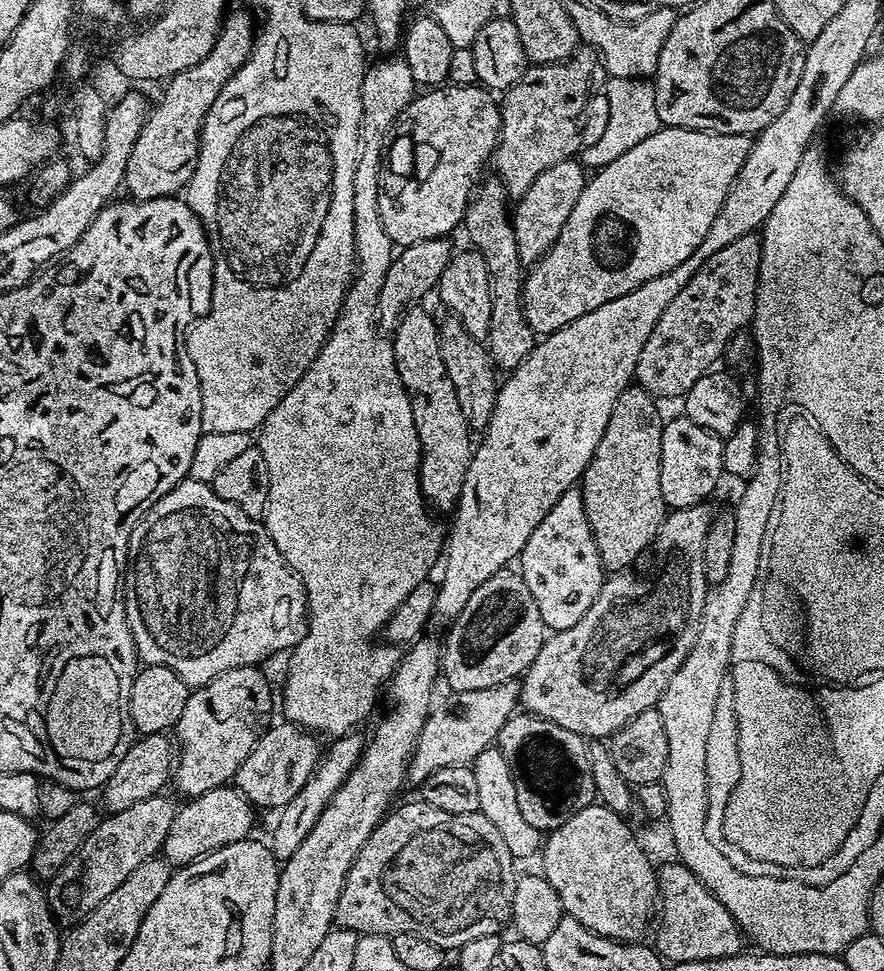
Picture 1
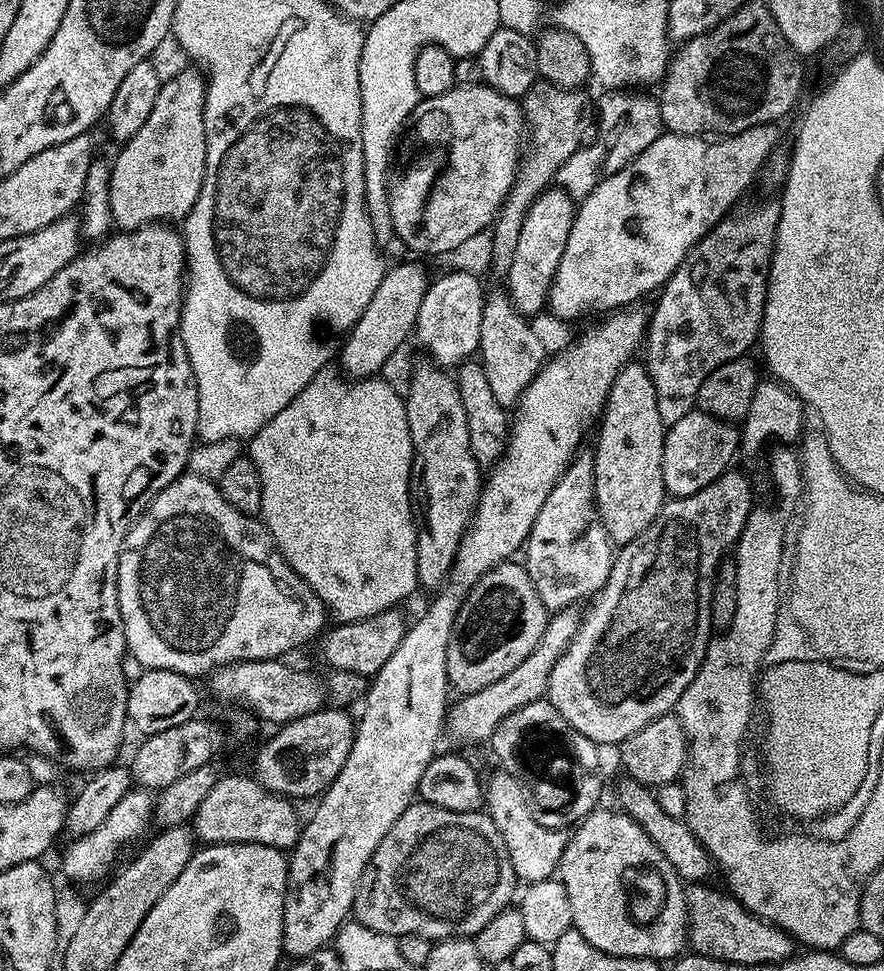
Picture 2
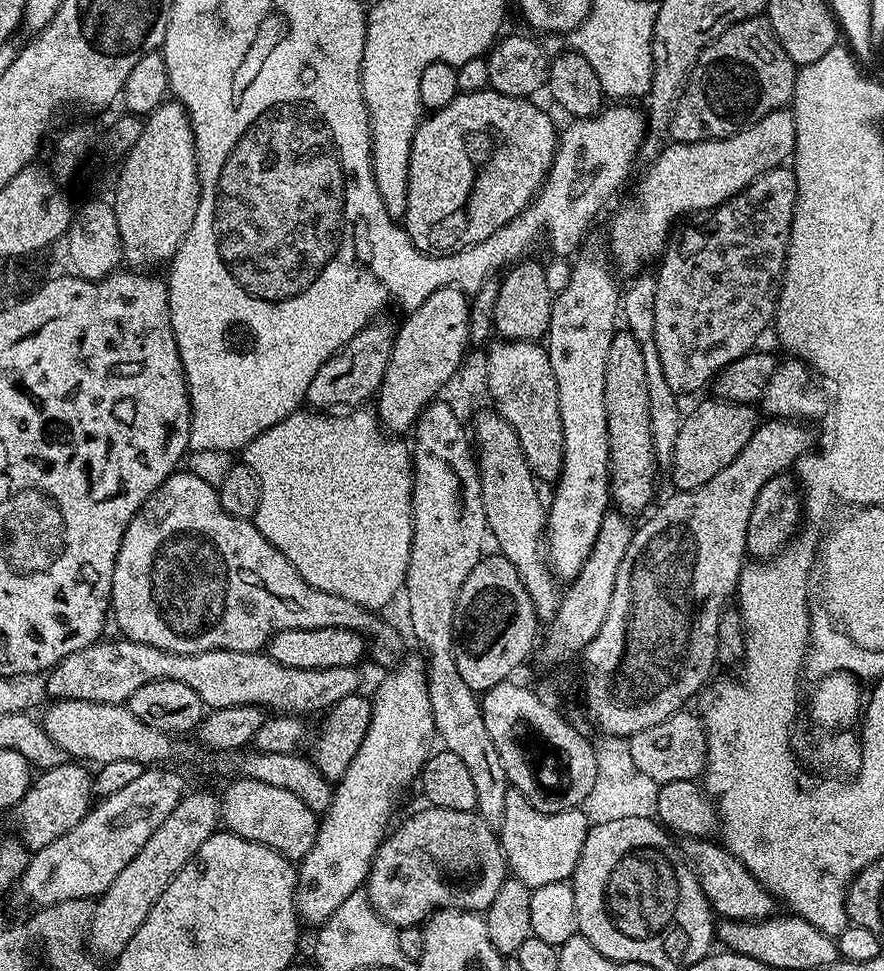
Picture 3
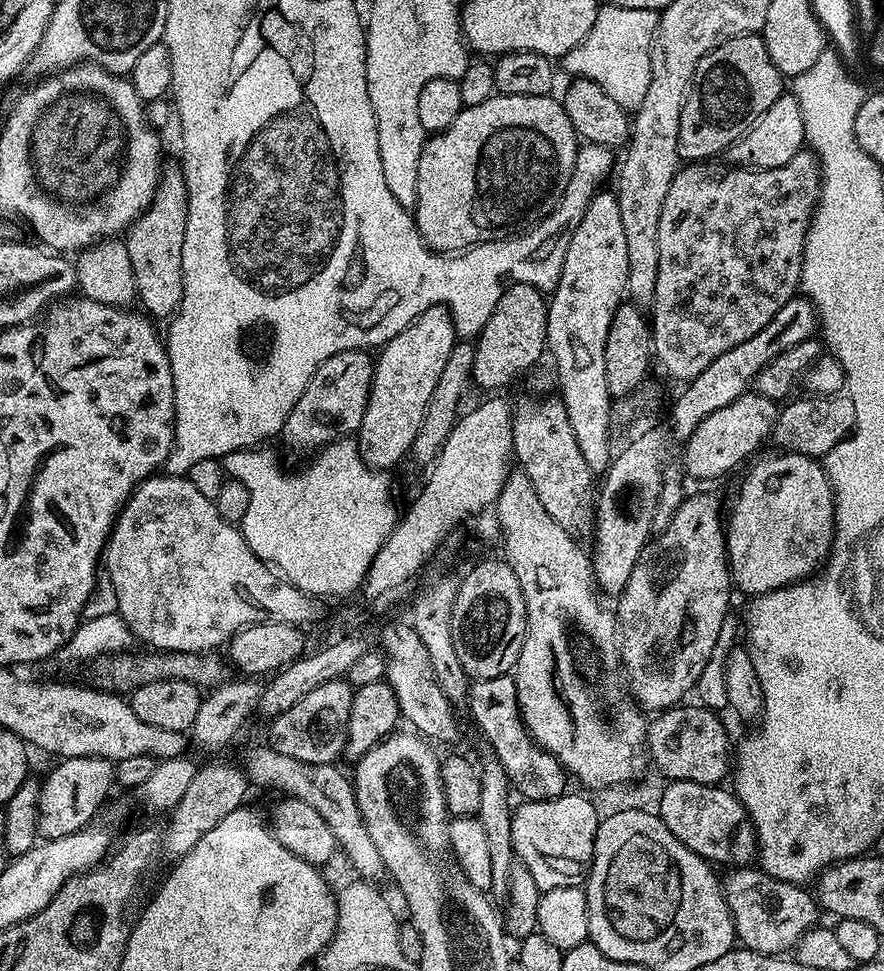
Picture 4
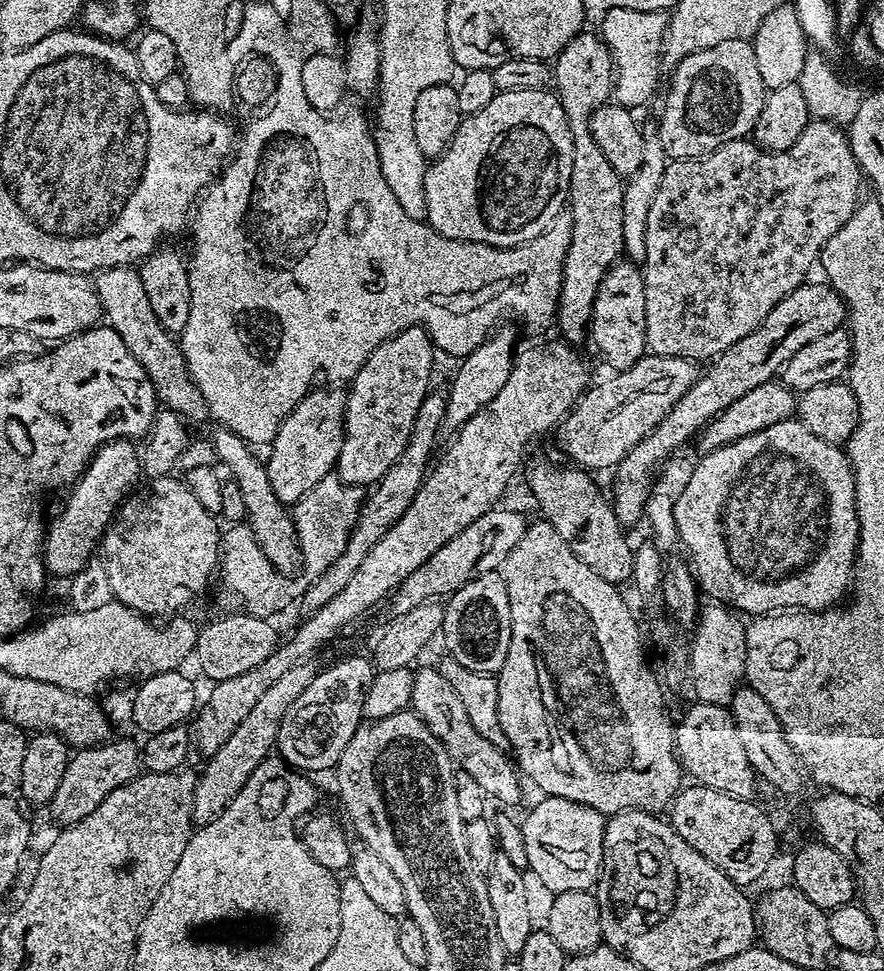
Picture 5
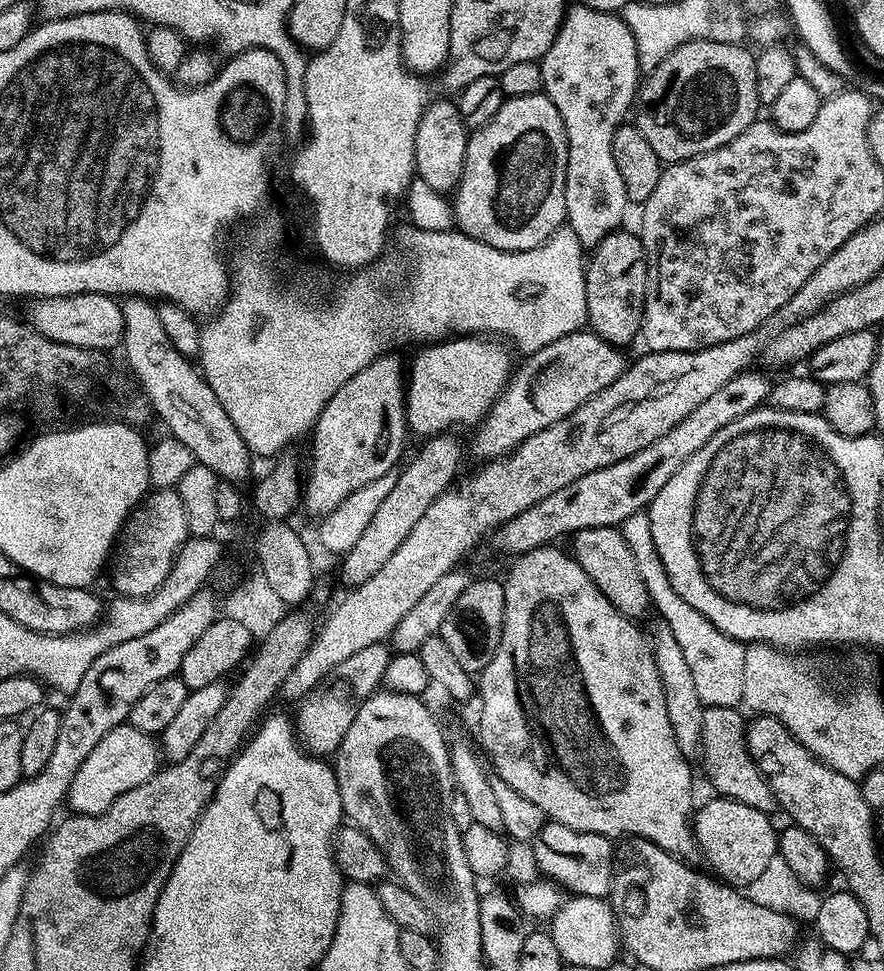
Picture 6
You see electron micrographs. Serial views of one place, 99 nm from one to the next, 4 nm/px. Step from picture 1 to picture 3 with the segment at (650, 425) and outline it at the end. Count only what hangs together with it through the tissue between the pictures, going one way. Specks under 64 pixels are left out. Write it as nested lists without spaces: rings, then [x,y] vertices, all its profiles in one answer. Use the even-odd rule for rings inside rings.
[[[617,331],[606,354],[606,426],[610,442],[610,500],[623,515],[632,518],[652,500],[656,492],[654,442],[651,440],[649,395],[646,390],[645,359],[634,334]]]

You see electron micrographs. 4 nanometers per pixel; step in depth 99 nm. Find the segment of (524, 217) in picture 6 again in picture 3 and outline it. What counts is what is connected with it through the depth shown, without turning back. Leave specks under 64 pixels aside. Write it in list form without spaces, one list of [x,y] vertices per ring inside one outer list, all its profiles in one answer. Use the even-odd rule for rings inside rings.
[[[485,90],[483,92],[460,92],[450,102],[450,106],[442,106],[429,111],[416,127],[416,133],[410,146],[410,162],[408,163],[408,205],[402,217],[402,227],[407,232],[410,242],[417,252],[427,252],[433,256],[446,256],[453,252],[460,252],[471,244],[482,242],[494,234],[494,230],[502,230],[514,217],[527,212],[528,205],[536,198],[536,193],[544,187],[544,179],[548,176],[552,163],[556,158],[558,143],[558,128],[552,125],[552,120],[539,108],[532,104],[531,99],[518,96],[507,96],[501,92]]]

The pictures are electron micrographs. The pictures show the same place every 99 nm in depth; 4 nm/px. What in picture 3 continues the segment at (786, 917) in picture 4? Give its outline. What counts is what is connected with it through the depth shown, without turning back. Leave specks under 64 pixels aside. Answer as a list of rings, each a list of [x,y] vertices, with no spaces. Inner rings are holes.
[[[699,836],[681,841],[678,847],[684,863],[695,874],[698,886],[702,886],[702,894],[706,894],[708,905],[717,917],[725,920],[767,920],[777,915],[778,901],[746,870],[742,862],[738,862],[738,858],[734,858],[734,854],[730,854],[723,843]]]

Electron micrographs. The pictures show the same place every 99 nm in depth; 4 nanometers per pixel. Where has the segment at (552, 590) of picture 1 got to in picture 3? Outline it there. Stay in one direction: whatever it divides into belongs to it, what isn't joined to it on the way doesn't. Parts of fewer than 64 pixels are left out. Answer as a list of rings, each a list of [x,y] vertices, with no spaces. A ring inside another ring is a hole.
[[[585,247],[575,257],[576,265],[568,276],[568,285],[555,293],[552,301],[552,317],[546,333],[546,347],[550,366],[554,370],[554,378],[558,386],[558,406],[562,418],[562,470],[555,480],[556,493],[552,496],[552,504],[546,508],[546,563],[557,581],[570,582],[582,570],[582,566],[590,558],[590,550],[594,550],[594,538],[598,538],[598,530],[602,526],[604,513],[610,508],[610,442],[606,426],[606,354],[610,350],[610,342],[618,331],[618,313],[622,308],[622,288],[616,285],[617,273],[610,267],[609,257],[600,248]]]

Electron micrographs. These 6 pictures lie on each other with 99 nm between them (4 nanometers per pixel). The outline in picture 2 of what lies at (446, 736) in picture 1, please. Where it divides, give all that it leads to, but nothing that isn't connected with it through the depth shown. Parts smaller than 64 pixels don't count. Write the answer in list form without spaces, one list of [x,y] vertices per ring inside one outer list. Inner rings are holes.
[[[576,606],[551,613],[542,638],[538,638],[538,646],[534,646],[534,650],[526,654],[526,658],[522,658],[522,662],[518,662],[518,666],[514,666],[510,674],[498,678],[498,682],[493,682],[491,686],[486,686],[482,690],[463,693],[459,697],[460,701],[457,704],[455,701],[449,707],[444,721],[447,739],[449,736],[456,744],[480,744],[483,740],[484,743],[491,741],[494,730],[498,730],[502,718],[514,714],[514,710],[530,702],[545,699],[550,670],[554,670],[554,662],[562,658],[566,646],[570,646],[574,634],[578,634],[581,621],[581,609]]]

